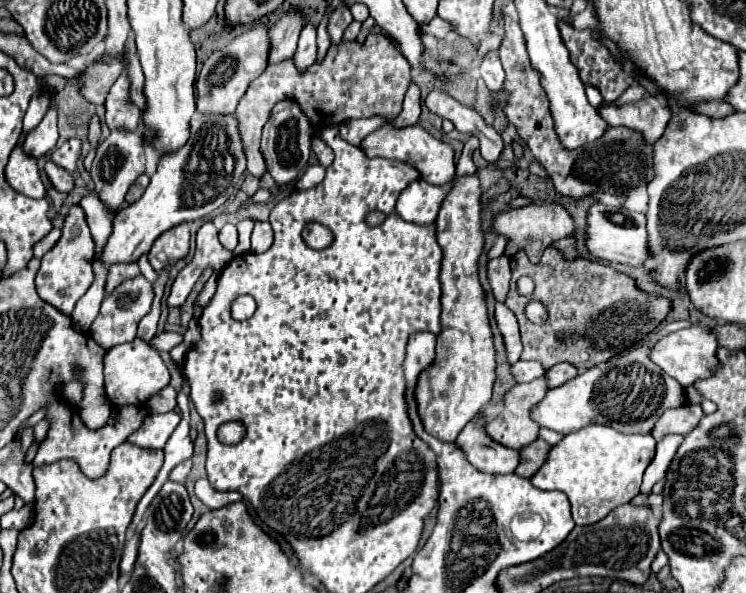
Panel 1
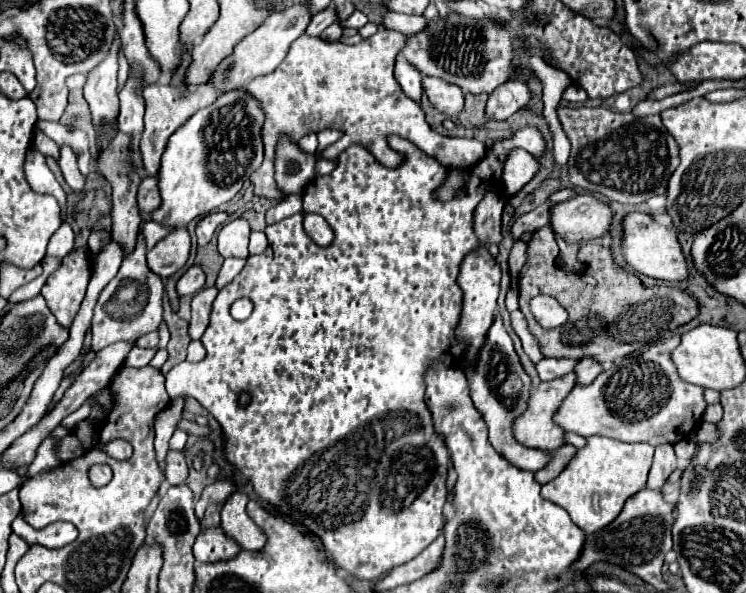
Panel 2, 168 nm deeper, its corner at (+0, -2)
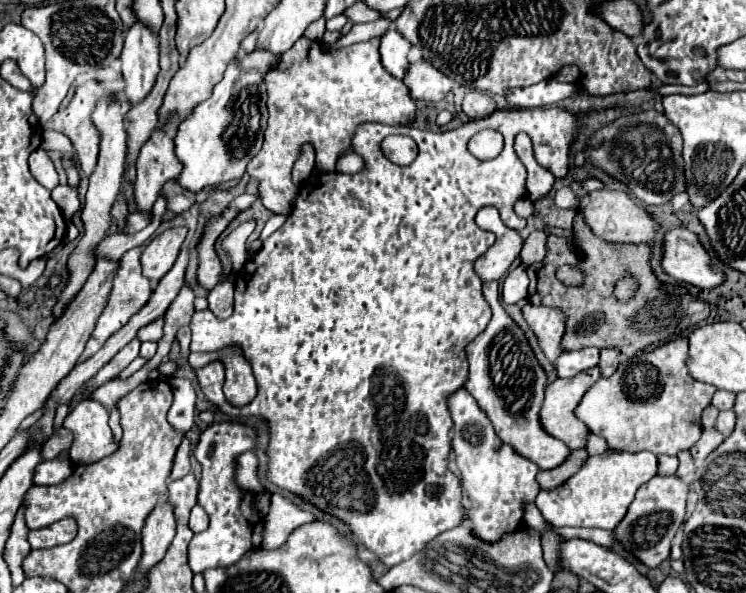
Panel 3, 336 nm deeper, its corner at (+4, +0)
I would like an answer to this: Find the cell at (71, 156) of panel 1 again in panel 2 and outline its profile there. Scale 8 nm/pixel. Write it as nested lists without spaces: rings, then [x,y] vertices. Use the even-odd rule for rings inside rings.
[[[38,121],[38,127],[58,145],[58,147],[70,147],[78,155],[78,167],[80,173],[86,177],[90,173],[90,151],[88,151],[88,137],[80,129],[68,129],[60,123],[42,123]]]

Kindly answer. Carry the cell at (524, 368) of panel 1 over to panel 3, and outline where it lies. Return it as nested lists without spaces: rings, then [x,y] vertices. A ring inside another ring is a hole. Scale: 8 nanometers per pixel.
[[[586,347],[582,351],[566,351],[566,353],[562,353],[562,357],[554,365],[556,365],[558,377],[574,377],[580,371],[596,367],[598,357],[600,357],[598,347]]]

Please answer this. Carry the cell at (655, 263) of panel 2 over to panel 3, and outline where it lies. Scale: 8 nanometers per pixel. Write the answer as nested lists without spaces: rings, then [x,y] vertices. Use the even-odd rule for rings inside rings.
[[[684,227],[668,231],[664,243],[662,267],[676,281],[690,283],[700,289],[718,287],[726,279],[724,273],[712,269],[710,255],[698,241],[696,233]]]

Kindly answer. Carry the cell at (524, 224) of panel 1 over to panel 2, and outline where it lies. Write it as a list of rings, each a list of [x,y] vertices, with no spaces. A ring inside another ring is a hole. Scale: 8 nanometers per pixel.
[[[590,193],[576,195],[550,209],[548,225],[570,243],[586,243],[604,235],[610,227],[612,211]]]

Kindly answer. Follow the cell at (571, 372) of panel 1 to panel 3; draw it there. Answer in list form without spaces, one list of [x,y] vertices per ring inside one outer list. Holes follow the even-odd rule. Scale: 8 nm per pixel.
[[[604,349],[602,351],[602,357],[600,357],[600,369],[602,369],[602,377],[610,377],[616,369],[618,369],[618,365],[620,365],[620,351],[618,349]]]

